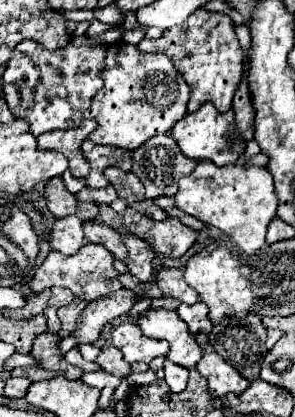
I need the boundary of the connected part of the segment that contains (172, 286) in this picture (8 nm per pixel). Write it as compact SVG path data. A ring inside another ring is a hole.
M160 268L156 284L164 292L164 296L178 298L180 302L186 302L186 304L198 302L198 292L186 284L184 272L178 268Z

